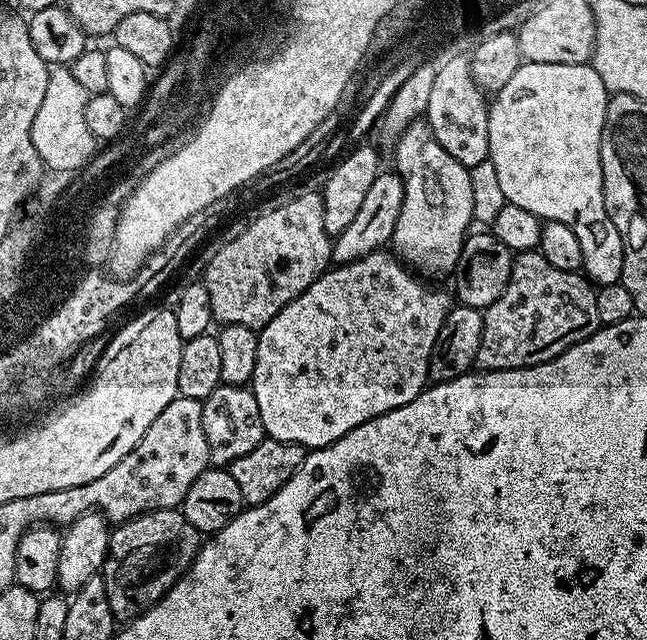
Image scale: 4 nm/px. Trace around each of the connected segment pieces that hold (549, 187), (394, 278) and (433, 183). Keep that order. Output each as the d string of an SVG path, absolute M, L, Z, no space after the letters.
M527 62L521 63L518 70L514 70L514 78L502 86L502 90L491 97L488 109L488 129L490 130L490 150L488 159L494 166L494 174L498 174L498 186L502 190L505 201L514 206L522 206L522 210L530 210L530 214L539 216L541 221L562 222L574 230L578 238L578 246L582 249L582 272L592 281L593 285L618 284L622 274L622 262L624 261L624 243L618 226L610 218L604 201L602 190L602 162L600 161L600 143L602 142L602 126L606 118L606 106L608 105L609 91L602 82L602 78L596 73L591 63L587 64L555 64L554 62Z
M391 251L370 252L352 264L329 267L328 271L316 277L315 282L305 292L298 294L298 298L290 301L265 328L259 329L256 338L258 358L254 362L254 374L250 387L254 398L258 398L258 414L262 414L262 426L265 433L273 440L300 444L305 450L324 448L338 438L350 434L350 430L362 426L362 422L378 418L398 406L406 406L419 392L423 392L430 380L428 360L431 358L439 332L443 328L444 319L447 318L449 309L454 304L453 297L449 293L448 297L442 289L427 288L423 282L425 283L415 271L405 267Z
M421 118L409 124L399 133L397 140L400 141L396 144L394 168L404 183L404 197L402 214L398 214L398 226L394 226L390 241L391 247L405 265L425 277L451 273L460 260L464 240L473 227L471 224L474 224L471 171L438 146L427 119Z

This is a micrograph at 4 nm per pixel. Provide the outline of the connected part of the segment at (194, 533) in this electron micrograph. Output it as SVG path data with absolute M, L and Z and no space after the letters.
M174 508L143 512L132 520L125 520L123 524L115 525L108 538L108 557L104 560L102 575L106 586L106 598L110 598L110 610L116 615L117 621L135 620L147 608L153 608L192 567L201 547L201 532L190 526L190 522L186 522L183 511Z

